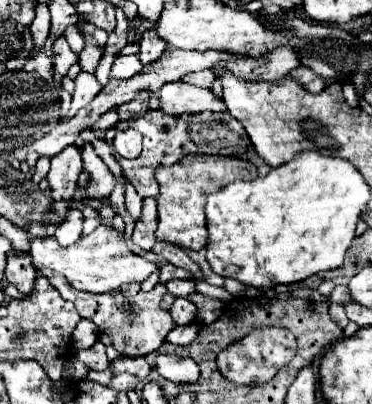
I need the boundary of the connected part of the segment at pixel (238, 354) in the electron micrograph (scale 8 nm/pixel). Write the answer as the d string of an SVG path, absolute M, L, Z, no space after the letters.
M260 327L228 345L218 355L218 369L232 383L266 383L270 381L294 355L296 339L284 327Z

